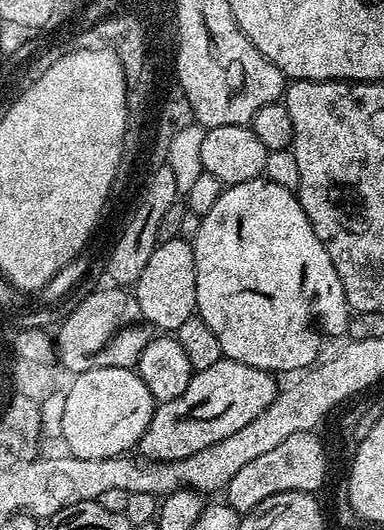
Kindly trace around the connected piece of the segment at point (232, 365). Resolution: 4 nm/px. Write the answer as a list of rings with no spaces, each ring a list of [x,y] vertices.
[[[227,358],[214,362],[207,370],[193,372],[190,386],[178,398],[157,403],[156,413],[139,438],[139,455],[148,462],[187,458],[237,434],[274,402],[278,393],[276,380],[273,373],[258,370],[258,366]]]

